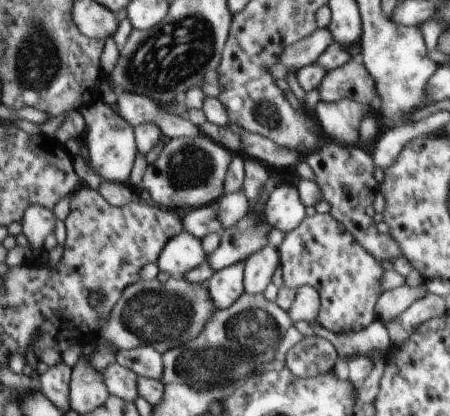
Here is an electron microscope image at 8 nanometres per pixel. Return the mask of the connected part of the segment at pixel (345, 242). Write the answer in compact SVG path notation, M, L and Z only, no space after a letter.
M331 213L306 216L297 228L287 232L277 250L283 269L283 286L296 292L303 285L309 285L319 293L321 308L315 321L321 329L335 334L356 333L377 320L375 305L384 292L381 283L386 270L383 269L381 261L366 251Z

